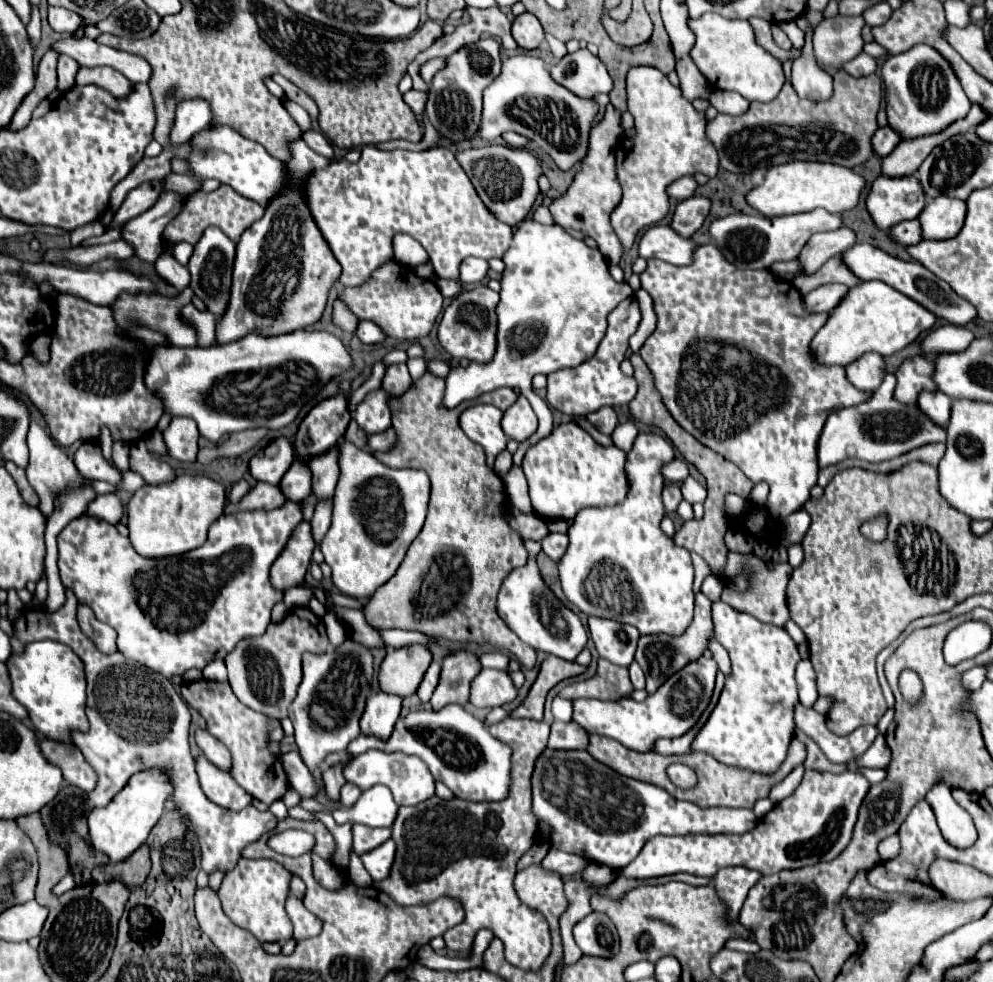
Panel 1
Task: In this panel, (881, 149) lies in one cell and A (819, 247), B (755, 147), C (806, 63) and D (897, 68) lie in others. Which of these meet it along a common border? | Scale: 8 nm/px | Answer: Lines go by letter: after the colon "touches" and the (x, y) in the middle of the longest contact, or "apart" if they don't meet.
A: apart
B: touches (871, 142)
C: apart
D: touches (895, 130)

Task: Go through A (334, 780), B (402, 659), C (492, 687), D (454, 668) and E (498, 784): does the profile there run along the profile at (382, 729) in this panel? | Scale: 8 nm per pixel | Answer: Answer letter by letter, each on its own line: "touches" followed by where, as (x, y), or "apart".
A: apart
B: touches (391, 693)
C: apart
D: apart
E: touches (377, 737)

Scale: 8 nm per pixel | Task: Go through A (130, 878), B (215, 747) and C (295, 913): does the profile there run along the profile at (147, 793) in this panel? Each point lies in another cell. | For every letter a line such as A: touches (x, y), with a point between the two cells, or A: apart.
A: touches (128, 856)
B: apart
C: apart

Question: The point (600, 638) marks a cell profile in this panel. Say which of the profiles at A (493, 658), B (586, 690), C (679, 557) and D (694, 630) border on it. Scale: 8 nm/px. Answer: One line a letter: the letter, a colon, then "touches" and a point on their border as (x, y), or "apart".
A: apart
B: touches (612, 662)
C: touches (617, 621)
D: touches (636, 647)

